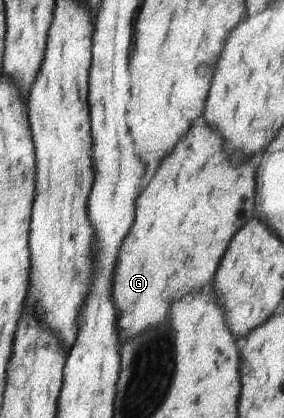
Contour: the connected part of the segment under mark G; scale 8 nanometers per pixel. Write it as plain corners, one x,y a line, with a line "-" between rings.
204,120
198,122
198,126
182,138
182,142
178,142
178,150
174,150
174,154
170,154
160,168
162,170
158,170
154,182
150,182
138,198
134,228
126,236
118,254
114,274
114,306
118,310
122,343
154,326
166,324
170,318
170,304
174,300
180,300
188,292
198,292
204,284
208,284
226,250
226,244
234,232
252,218
252,166
250,162
230,166
220,138
206,126

